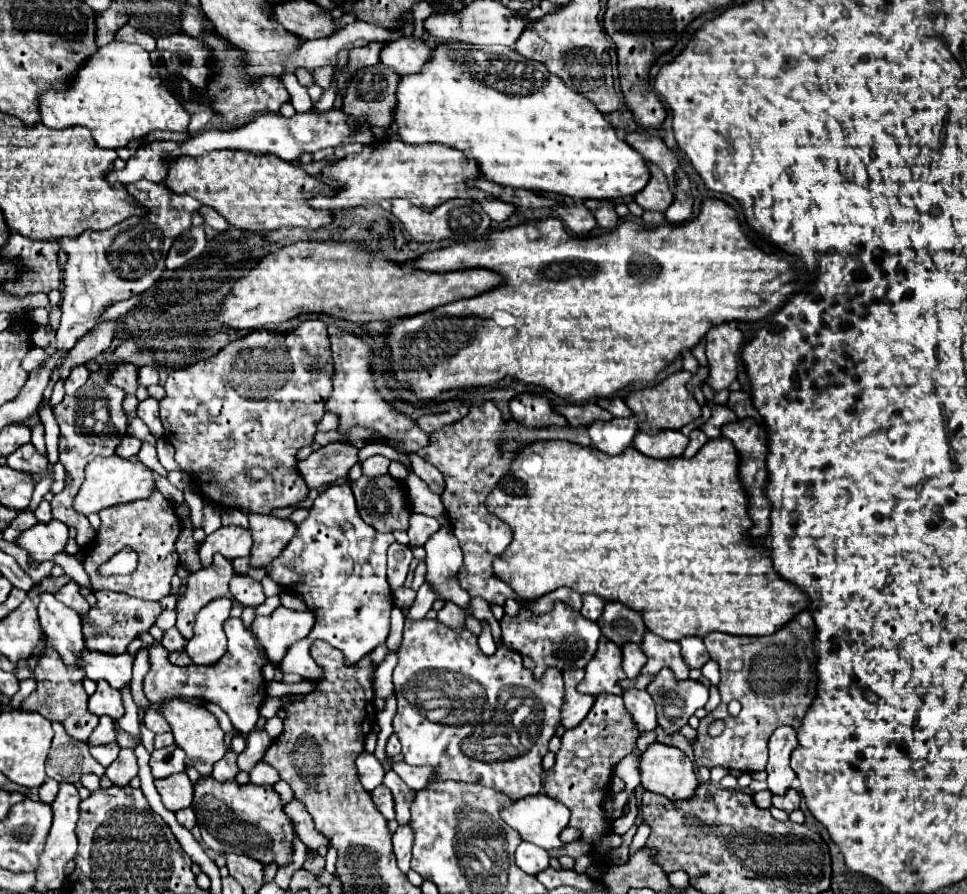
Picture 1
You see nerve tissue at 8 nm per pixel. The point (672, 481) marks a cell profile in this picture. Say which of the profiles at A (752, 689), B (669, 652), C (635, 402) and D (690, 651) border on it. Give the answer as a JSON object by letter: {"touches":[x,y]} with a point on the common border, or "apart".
{"A":{"touches":[754,635]},"B":{"touches":[661,636]},"C":"apart","D":{"touches":[691,635]}}

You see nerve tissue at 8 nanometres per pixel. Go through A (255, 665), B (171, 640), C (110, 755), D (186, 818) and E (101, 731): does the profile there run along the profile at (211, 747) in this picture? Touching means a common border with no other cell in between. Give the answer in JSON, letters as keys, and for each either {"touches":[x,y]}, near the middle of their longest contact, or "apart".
{"A":{"touches":[170,697]},"B":"apart","C":"apart","D":"apart","E":"apart"}

